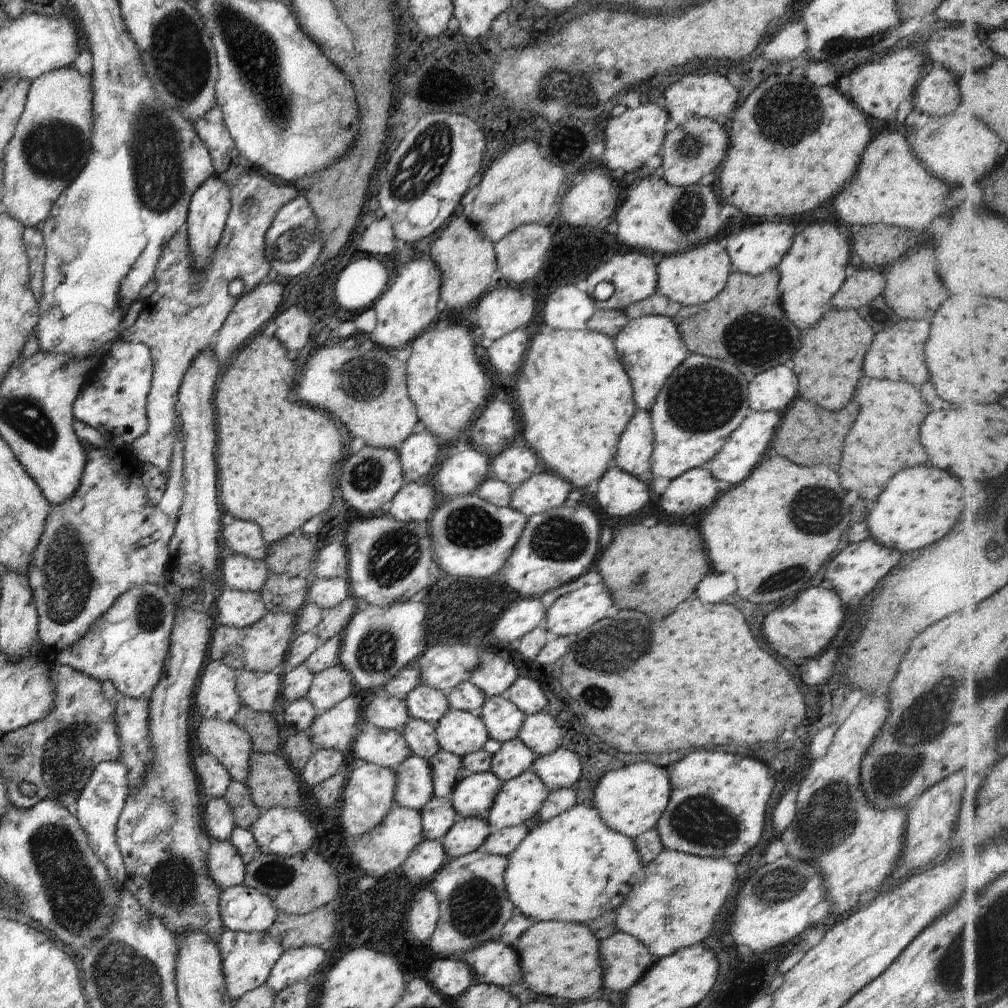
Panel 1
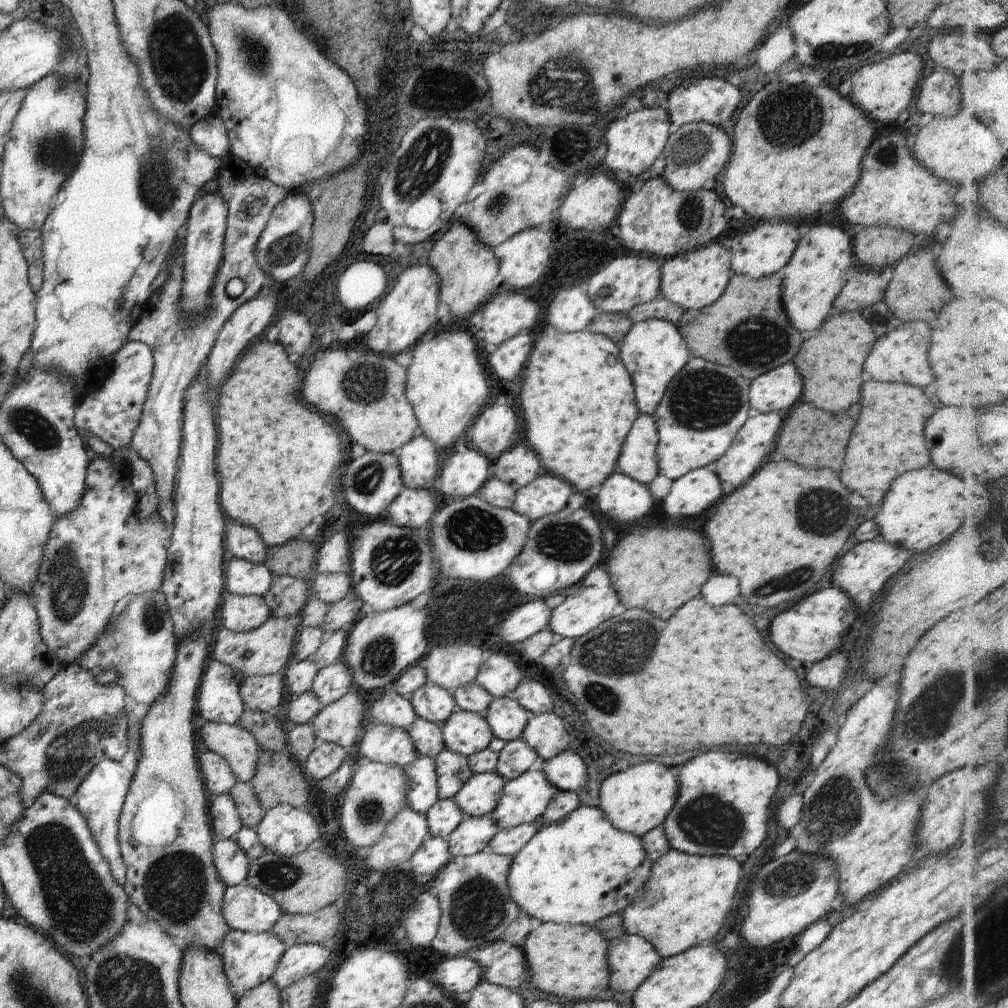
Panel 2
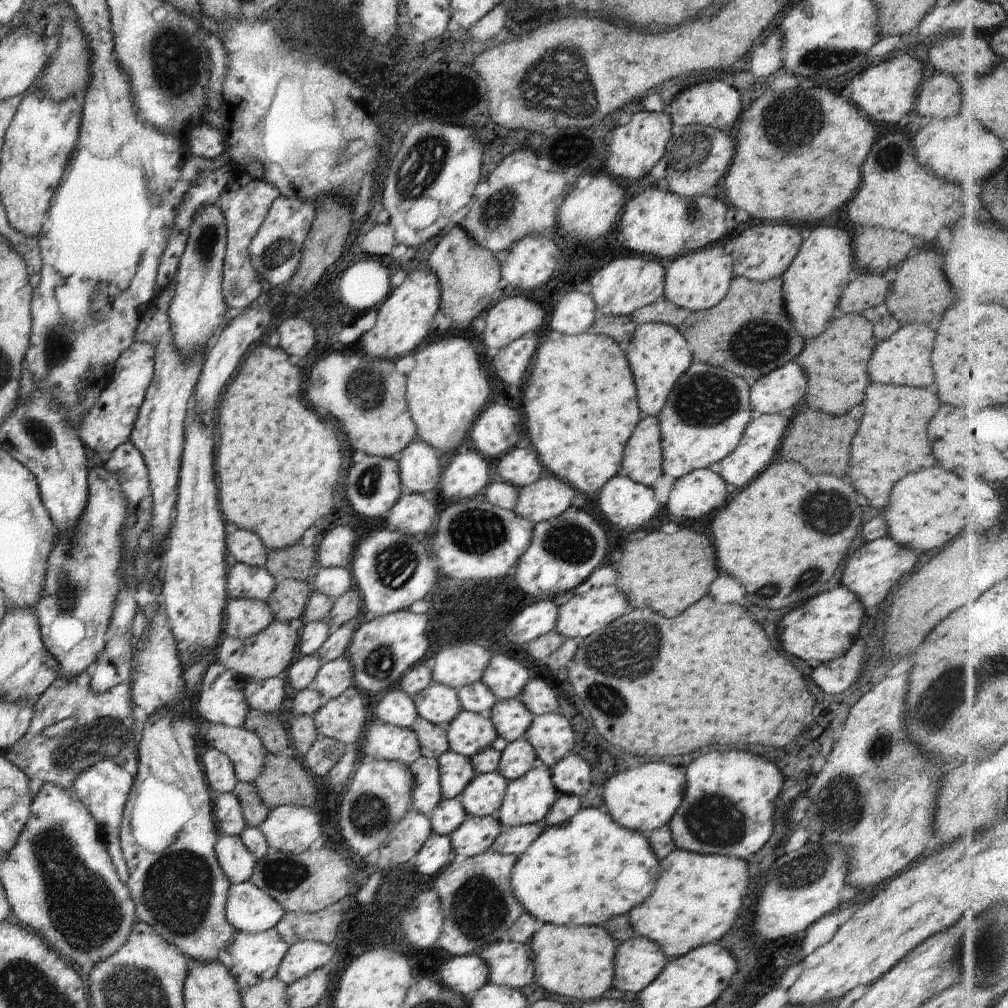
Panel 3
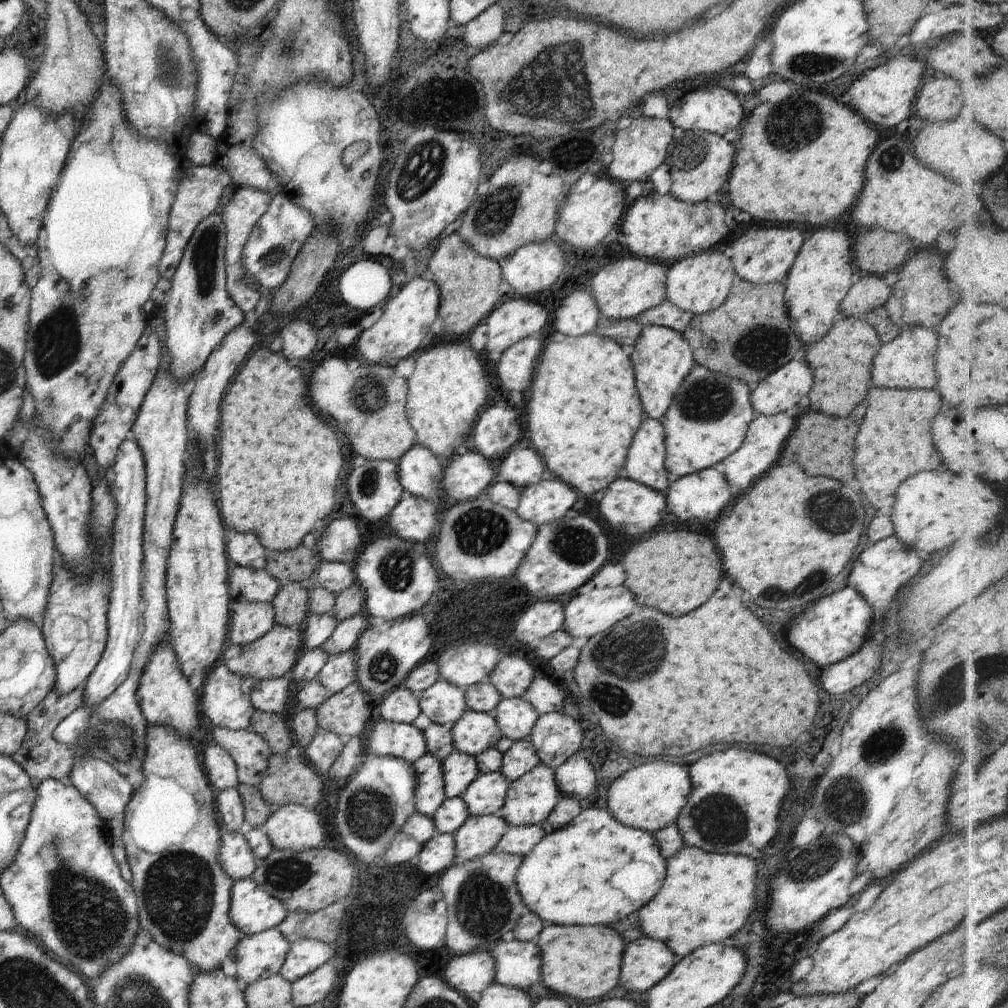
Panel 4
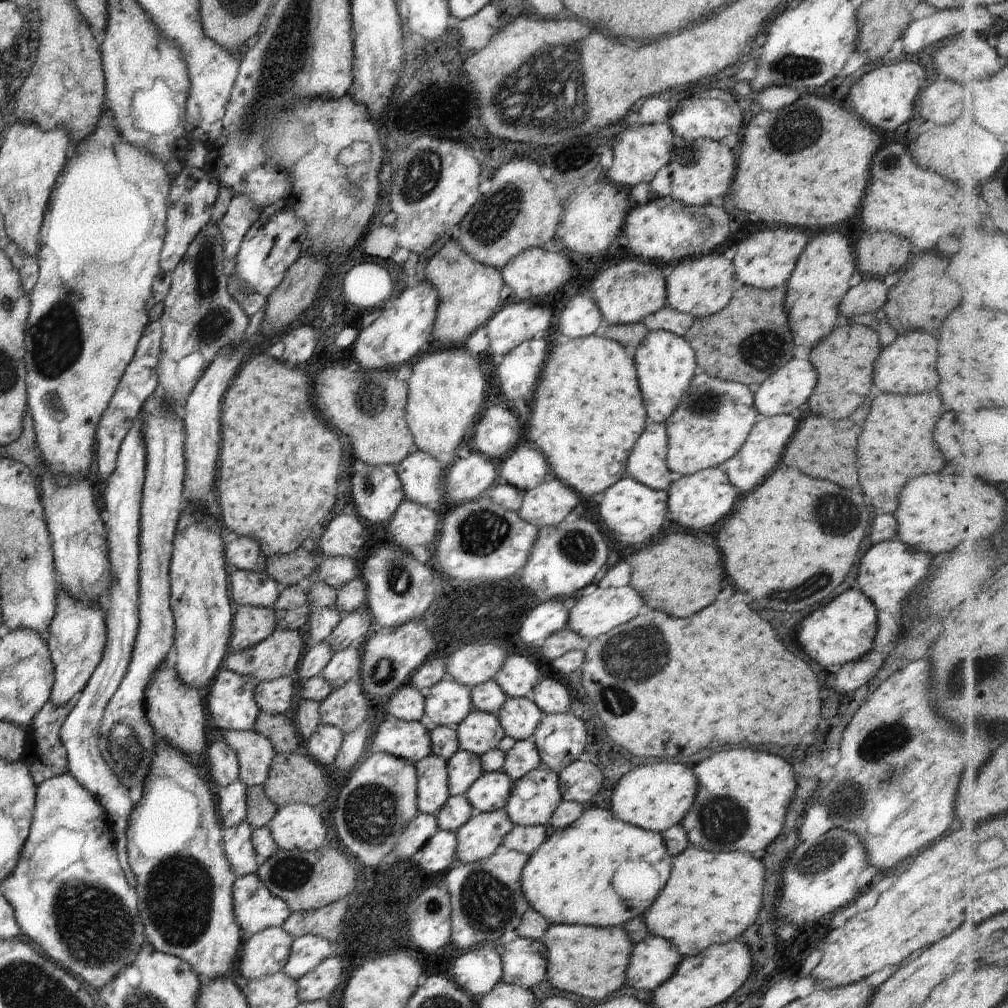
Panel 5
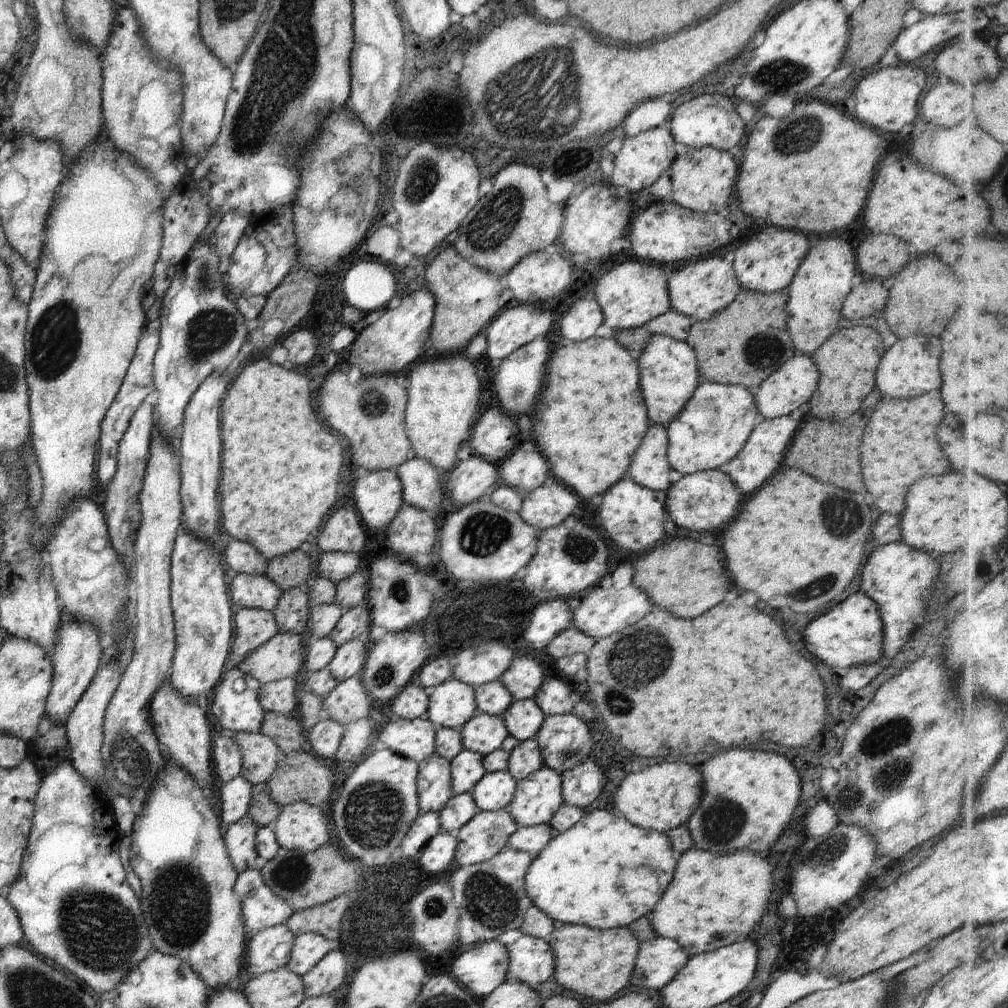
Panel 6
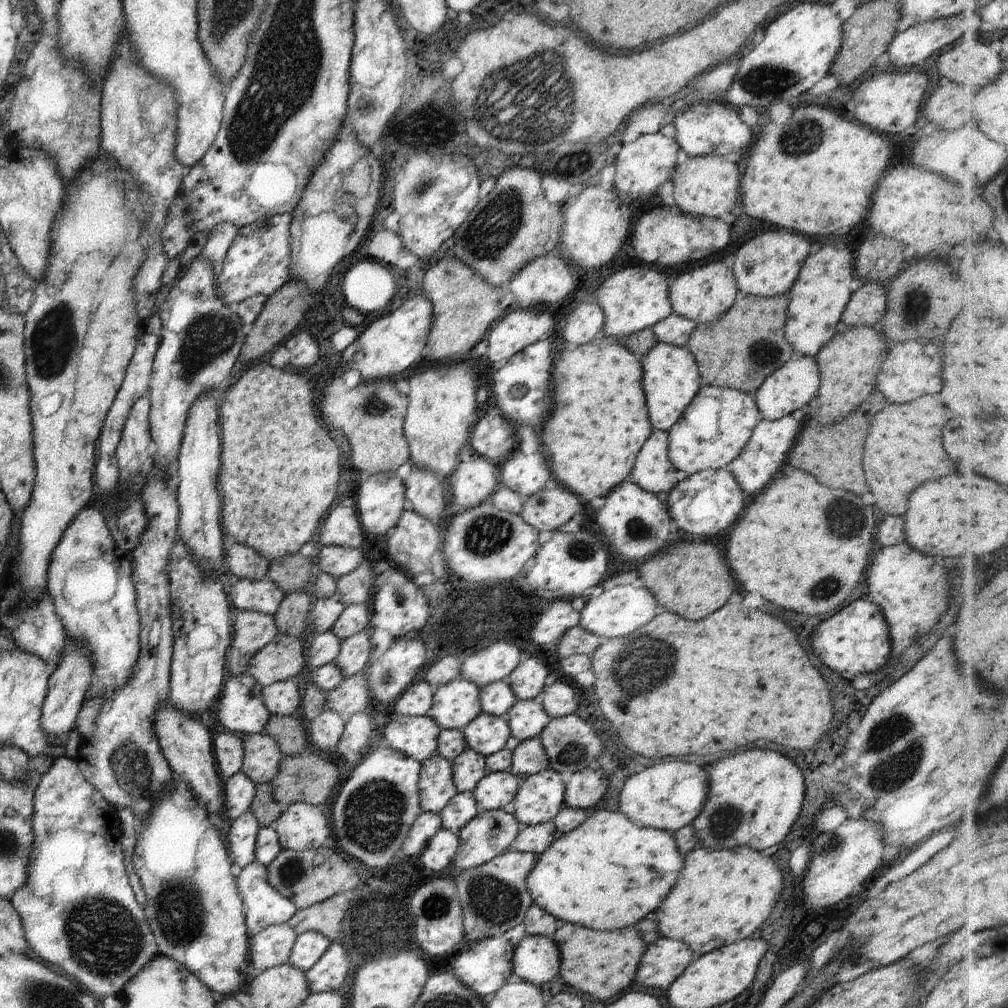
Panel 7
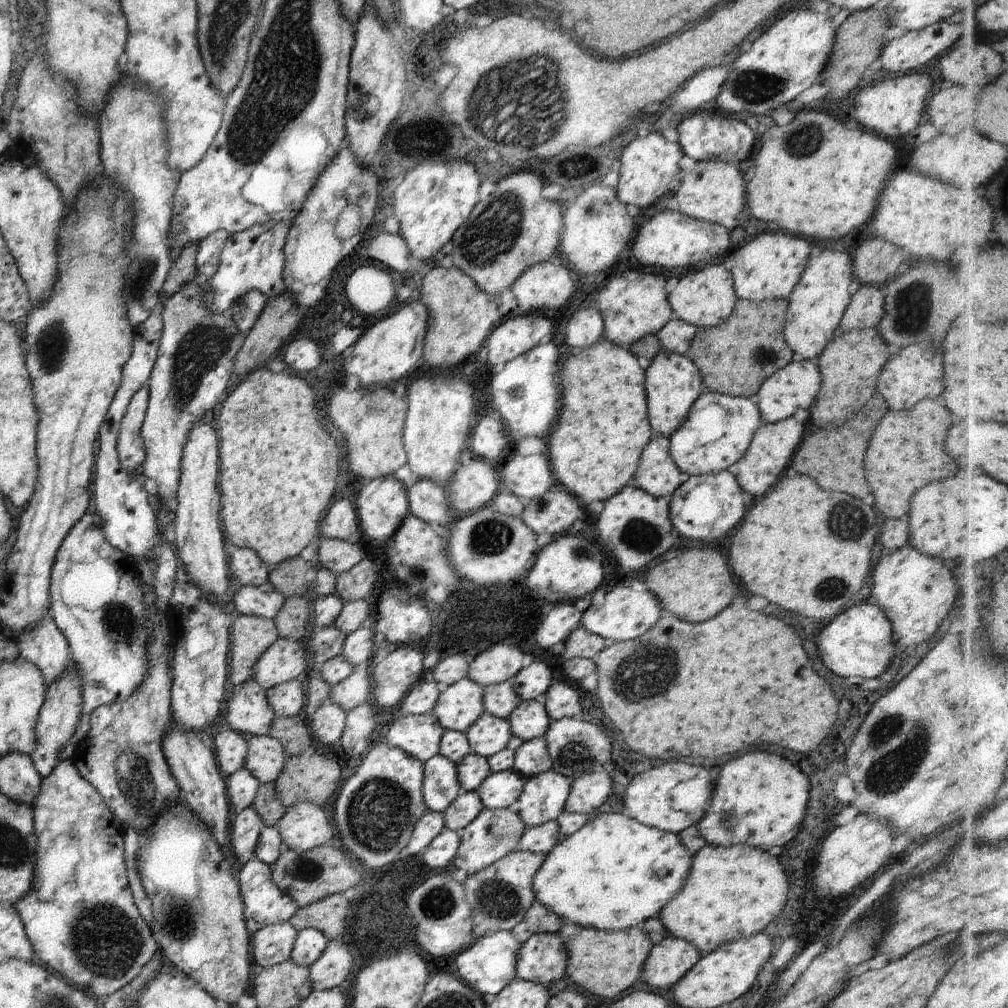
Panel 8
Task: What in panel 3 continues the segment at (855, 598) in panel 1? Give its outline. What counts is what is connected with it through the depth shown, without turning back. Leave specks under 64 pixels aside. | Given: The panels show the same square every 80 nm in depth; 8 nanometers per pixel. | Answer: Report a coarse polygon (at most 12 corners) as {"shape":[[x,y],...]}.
{"shape":[[887,534],[848,556],[840,584],[876,618],[916,564]]}

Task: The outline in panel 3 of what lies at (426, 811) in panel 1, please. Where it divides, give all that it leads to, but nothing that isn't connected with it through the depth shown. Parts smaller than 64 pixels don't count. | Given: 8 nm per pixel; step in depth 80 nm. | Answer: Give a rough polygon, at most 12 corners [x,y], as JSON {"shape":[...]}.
{"shape":[[442,799],[429,819],[448,836],[467,819],[458,799]]}

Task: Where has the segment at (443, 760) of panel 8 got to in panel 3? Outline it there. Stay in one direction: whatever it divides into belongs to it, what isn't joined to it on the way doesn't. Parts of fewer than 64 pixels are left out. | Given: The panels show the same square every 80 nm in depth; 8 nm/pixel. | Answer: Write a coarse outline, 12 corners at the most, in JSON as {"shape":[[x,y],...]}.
{"shape":[[420,756],[412,806],[430,816],[442,800],[438,761]]}

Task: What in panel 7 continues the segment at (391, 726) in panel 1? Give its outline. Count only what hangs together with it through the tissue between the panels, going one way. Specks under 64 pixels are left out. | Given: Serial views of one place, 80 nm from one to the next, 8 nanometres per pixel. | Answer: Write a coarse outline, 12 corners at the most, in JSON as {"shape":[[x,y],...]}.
{"shape":[[426,681],[395,700],[397,716],[426,717],[434,694]]}

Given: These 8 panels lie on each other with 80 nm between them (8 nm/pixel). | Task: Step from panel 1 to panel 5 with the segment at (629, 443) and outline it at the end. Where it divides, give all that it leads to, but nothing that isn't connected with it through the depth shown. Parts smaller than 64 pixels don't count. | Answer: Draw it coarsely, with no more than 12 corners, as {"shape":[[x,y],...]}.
{"shape":[[648,422],[626,476],[655,491],[678,480],[668,468],[667,432]]}

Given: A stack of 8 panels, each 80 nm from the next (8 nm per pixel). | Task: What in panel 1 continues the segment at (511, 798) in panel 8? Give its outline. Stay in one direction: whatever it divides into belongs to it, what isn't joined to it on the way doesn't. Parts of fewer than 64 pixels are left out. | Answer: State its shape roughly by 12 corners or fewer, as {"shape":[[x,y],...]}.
{"shape":[[467,773],[448,797],[459,818],[485,816],[502,788]]}

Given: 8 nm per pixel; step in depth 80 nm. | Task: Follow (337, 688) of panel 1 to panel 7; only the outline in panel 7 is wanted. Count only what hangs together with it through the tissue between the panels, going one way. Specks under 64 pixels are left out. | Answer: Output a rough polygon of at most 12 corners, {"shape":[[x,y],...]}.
{"shape":[[368,628],[341,642],[335,665],[345,678],[373,659]]}

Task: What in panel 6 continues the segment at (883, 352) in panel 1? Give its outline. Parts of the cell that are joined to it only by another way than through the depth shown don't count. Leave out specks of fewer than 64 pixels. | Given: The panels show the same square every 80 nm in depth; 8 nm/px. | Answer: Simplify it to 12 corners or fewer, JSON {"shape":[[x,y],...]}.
{"shape":[[914,335],[882,355],[875,386],[909,399],[938,393],[941,339]]}

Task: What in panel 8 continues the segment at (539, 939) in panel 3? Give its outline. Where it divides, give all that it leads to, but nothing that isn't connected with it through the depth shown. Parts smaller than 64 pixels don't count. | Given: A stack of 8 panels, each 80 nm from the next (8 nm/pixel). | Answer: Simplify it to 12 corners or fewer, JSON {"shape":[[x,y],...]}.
{"shape":[[566,922],[573,987],[614,998],[653,947],[639,926],[606,932]]}

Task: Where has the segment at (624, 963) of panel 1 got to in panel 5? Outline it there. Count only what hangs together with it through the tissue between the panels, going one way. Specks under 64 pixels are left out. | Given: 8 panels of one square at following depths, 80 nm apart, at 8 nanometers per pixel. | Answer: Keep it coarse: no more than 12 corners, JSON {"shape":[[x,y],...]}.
{"shape":[[648,934],[633,944],[625,984],[653,991],[673,976],[681,954]]}

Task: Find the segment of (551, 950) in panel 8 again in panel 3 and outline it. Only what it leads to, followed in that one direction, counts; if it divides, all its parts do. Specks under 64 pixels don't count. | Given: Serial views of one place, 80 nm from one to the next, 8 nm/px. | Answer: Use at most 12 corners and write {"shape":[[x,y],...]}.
{"shape":[[498,941],[478,952],[488,983],[534,984],[530,945]]}

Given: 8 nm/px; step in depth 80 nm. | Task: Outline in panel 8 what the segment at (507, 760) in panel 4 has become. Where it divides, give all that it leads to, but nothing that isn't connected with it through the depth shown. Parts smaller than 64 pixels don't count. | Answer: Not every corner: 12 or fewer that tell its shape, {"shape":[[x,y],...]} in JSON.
{"shape":[[543,737],[515,750],[511,769],[527,779],[550,771],[553,762]]}

